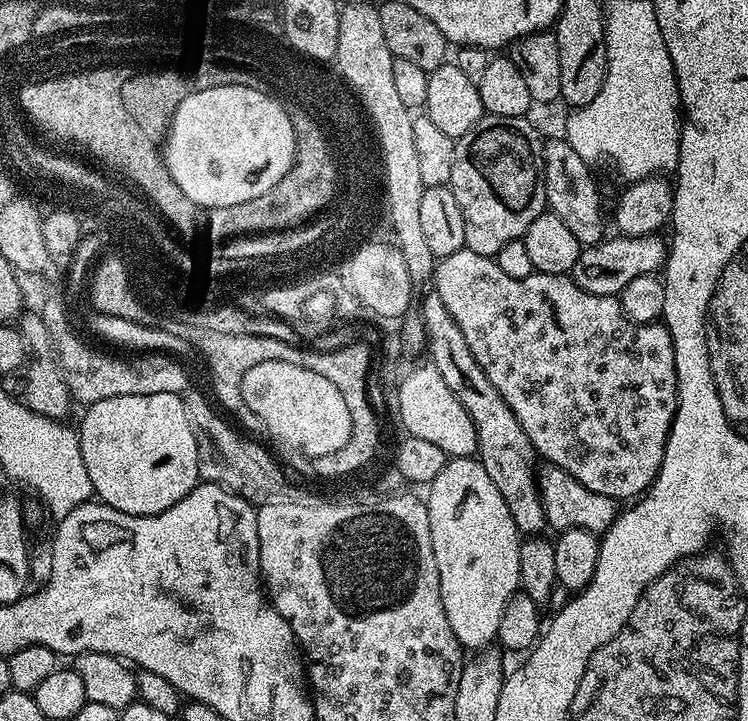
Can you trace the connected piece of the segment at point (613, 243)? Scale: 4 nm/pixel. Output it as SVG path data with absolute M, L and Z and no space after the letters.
M616 234L614 236L615 237L613 238L613 240L611 240L611 238L605 238L605 239L601 240L600 243L598 243L598 244L587 245L587 247L585 247L583 249L583 251L581 251L580 257L578 258L578 262L574 262L574 266L572 267L570 275L571 275L574 283L576 285L578 285L578 287L581 288L582 290L586 290L590 294L598 294L599 296L619 297L620 291L622 291L622 289L624 289L624 287L626 286L626 282L631 282L632 279L638 278L639 276L650 276L650 275L659 273L661 271L661 269L663 269L665 267L666 244L665 244L665 241L663 244L663 242L659 240L659 238L660 238L659 235L655 234L655 235L640 236L640 237L628 237L628 236L623 236L621 234Z

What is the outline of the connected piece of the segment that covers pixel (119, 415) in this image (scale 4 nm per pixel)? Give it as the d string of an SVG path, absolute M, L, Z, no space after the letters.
M146 394L145 396L123 396L122 398L106 398L102 402L94 402L87 405L84 421L78 427L80 449L82 450L82 462L86 466L86 474L90 474L93 493L98 497L99 503L108 504L114 510L122 510L122 514L134 514L135 516L157 516L162 510L170 510L174 502L186 498L200 480L198 470L198 450L196 449L196 429L194 420L188 417L188 408L184 405L185 397L174 394Z

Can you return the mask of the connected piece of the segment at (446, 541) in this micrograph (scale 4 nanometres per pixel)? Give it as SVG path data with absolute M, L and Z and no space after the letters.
M449 459L438 478L427 485L426 492L430 542L434 546L434 562L438 562L442 606L446 610L446 618L450 618L450 630L454 630L461 648L483 650L496 640L498 622L502 622L502 610L506 610L506 602L520 588L522 533L510 514L510 506L506 506L506 498L498 494L498 486L494 486L494 481L490 474L486 474L479 459Z

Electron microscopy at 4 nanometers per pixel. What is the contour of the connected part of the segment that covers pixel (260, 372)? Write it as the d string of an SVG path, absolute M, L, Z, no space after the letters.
M270 360L243 369L240 377L240 399L243 407L249 408L264 423L264 428L270 435L277 436L282 443L289 444L294 451L301 452L306 458L332 454L348 444L352 424L344 397L333 382L322 378L322 374L314 374L314 370L306 370L306 366Z

